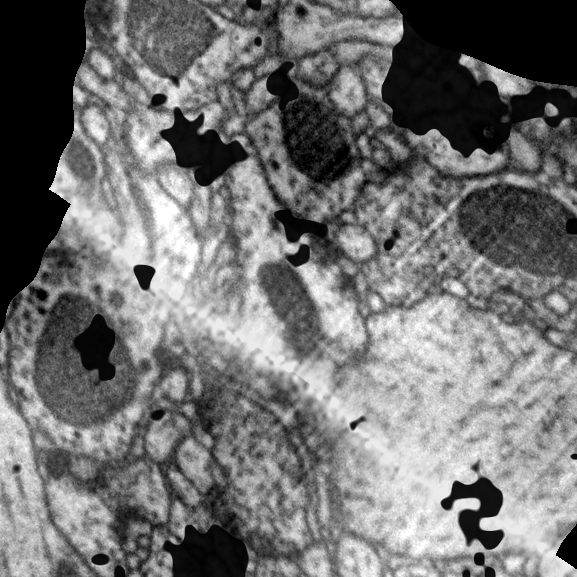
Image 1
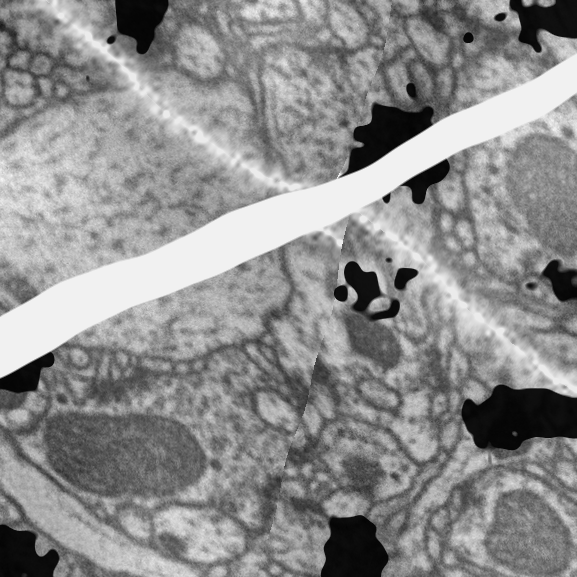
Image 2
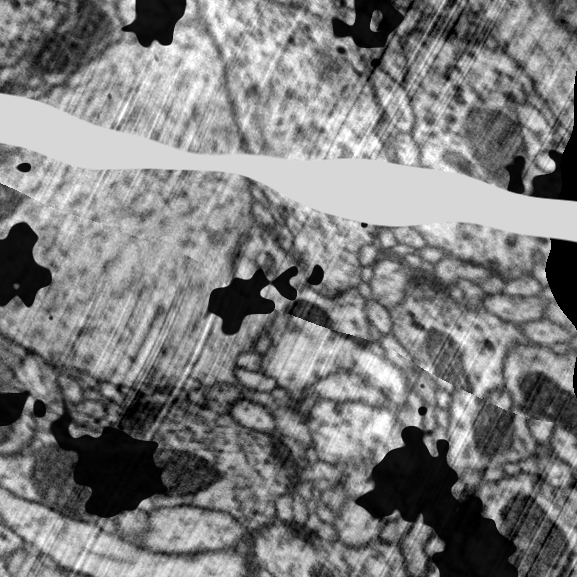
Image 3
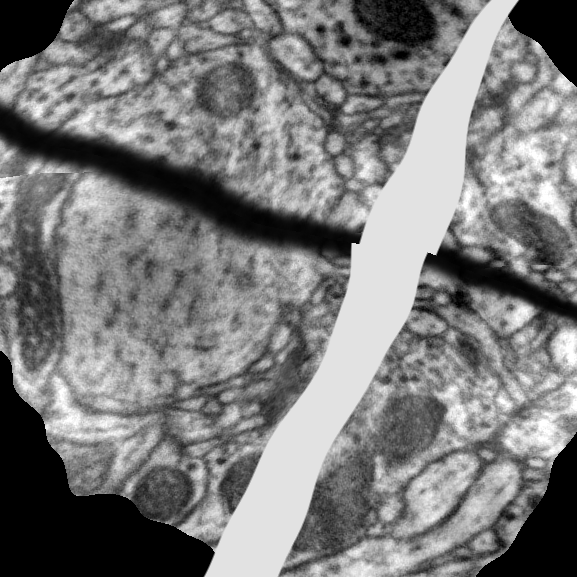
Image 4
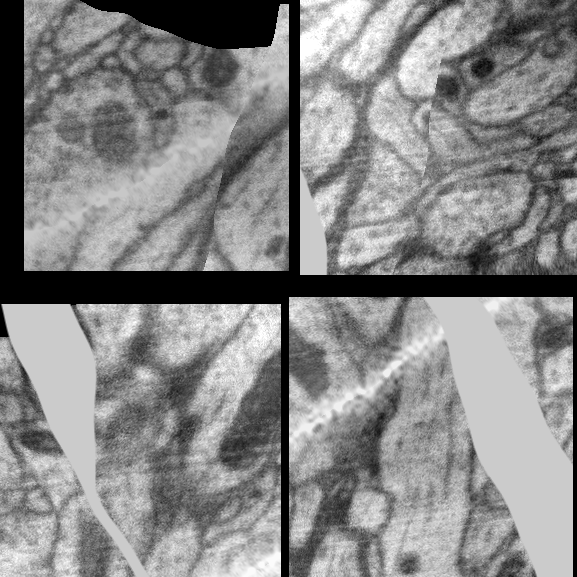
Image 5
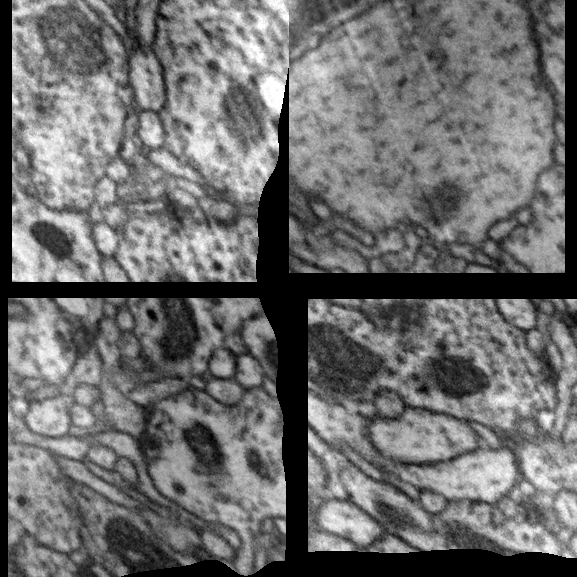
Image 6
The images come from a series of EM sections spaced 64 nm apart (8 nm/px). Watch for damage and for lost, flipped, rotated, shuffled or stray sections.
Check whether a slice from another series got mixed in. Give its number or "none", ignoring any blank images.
5

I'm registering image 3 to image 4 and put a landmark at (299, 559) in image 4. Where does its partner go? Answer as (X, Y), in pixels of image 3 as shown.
(26, 497)

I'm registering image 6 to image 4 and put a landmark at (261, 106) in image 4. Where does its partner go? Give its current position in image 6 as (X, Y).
(86, 81)

